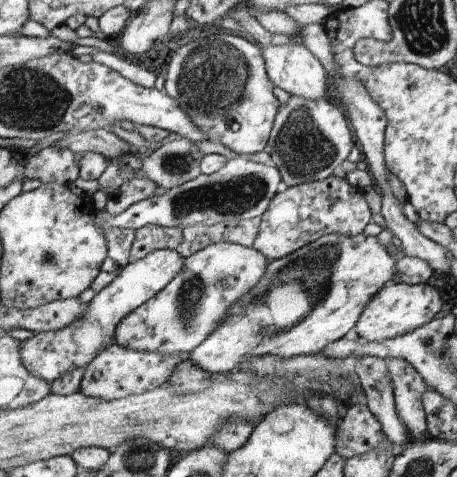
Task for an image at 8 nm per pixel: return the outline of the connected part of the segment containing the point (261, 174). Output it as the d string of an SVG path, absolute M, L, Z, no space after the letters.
M238 155L231 158L218 172L211 175L203 173L198 178L170 189L160 196L130 206L123 214L100 215L98 225L106 234L109 228L131 228L137 231L147 224L187 228L197 224L213 226L219 223L254 219L262 217L269 210L273 198L279 193L281 181L283 181L282 175L276 167L257 164L253 160L247 160L243 155Z

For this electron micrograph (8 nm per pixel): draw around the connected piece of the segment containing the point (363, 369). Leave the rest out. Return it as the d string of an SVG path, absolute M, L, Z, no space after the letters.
M355 358L355 373L362 381L367 394L369 412L380 422L385 437L399 449L408 440L405 426L395 414L392 383L386 369L387 360L383 358Z

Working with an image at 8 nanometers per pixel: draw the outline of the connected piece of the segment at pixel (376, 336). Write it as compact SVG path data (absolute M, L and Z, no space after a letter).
M390 283L372 296L369 306L365 308L355 328L359 336L366 338L369 342L380 343L423 327L439 312L441 305L439 291L427 283L420 285Z

